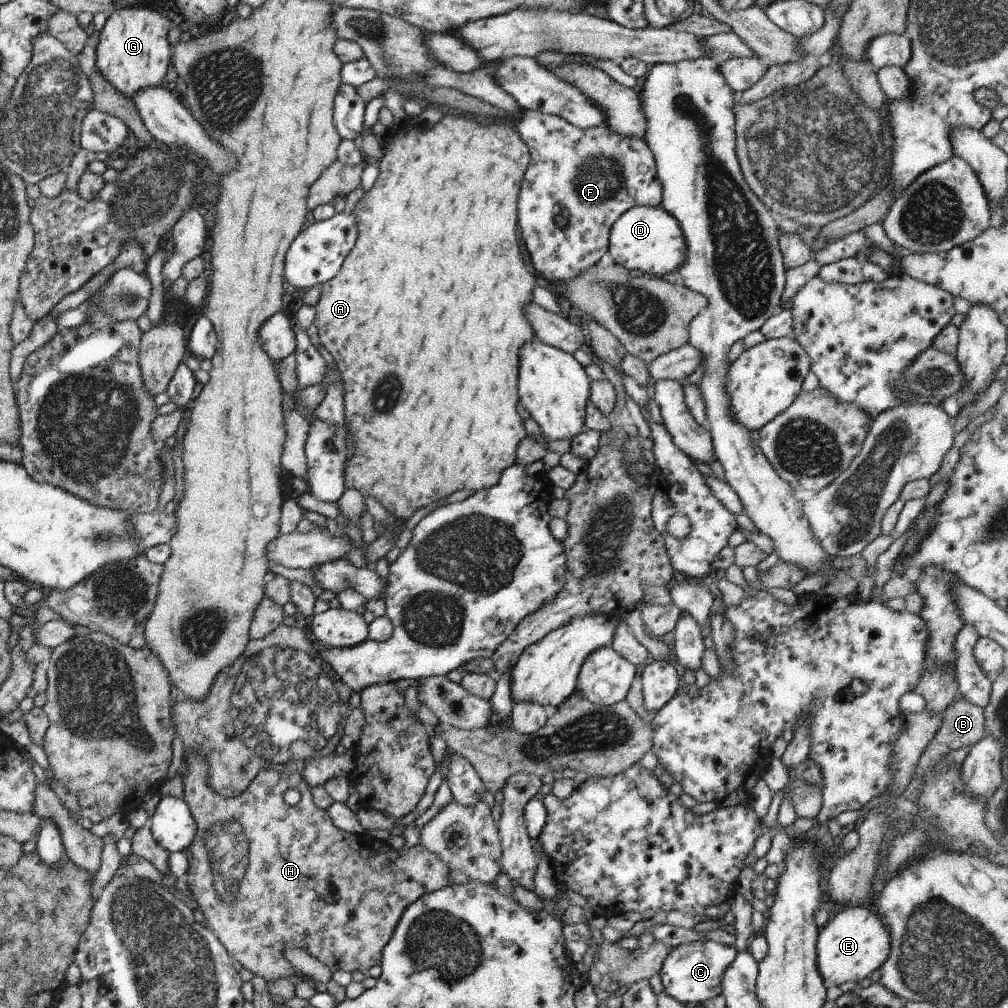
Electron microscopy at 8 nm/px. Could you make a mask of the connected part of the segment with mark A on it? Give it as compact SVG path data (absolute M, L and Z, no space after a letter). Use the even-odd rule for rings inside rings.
M455 112L444 116L432 129L416 126L411 119L400 125L402 128L391 129L384 146L384 156L378 161L378 179L353 210L357 227L355 246L346 256L338 274L320 286L322 295L316 304L313 321L318 327L320 345L332 355L342 376L345 424L356 445L354 457L350 458L345 469L345 489L357 489L364 499L375 498L401 523L412 518L419 509L457 491L482 491L498 484L502 472L516 464L518 446L527 437L524 421L517 412L519 354L522 346L534 339L533 329L526 321L523 309L533 300L538 279L528 272L518 246L516 198L531 155L516 128L506 123L478 124L468 116L459 115Z

